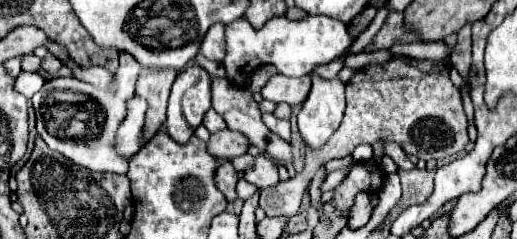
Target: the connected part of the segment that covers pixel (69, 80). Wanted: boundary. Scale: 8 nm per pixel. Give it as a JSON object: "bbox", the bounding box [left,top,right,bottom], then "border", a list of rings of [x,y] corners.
{"bbox":[32,55,140,173],"border":[[[122,55],[120,67],[106,89],[98,89],[92,83],[78,81],[76,77],[58,77],[46,81],[42,91],[32,97],[36,111],[38,135],[52,151],[62,153],[72,163],[90,171],[126,173],[128,159],[116,153],[116,131],[126,117],[126,105],[134,97],[134,85],[140,73],[136,59]]]}

